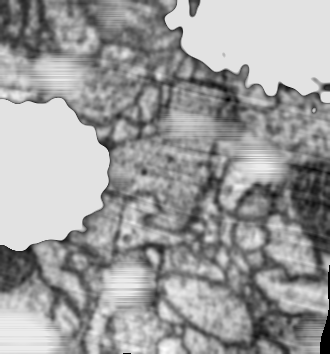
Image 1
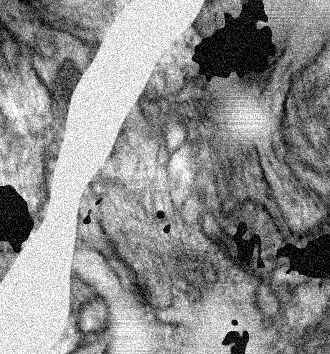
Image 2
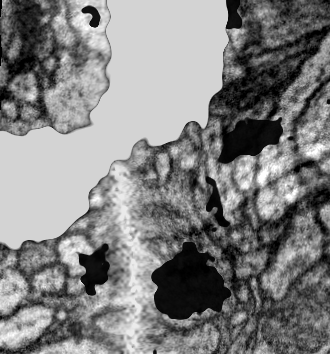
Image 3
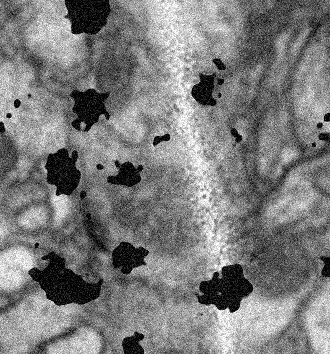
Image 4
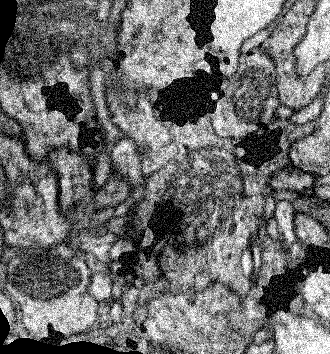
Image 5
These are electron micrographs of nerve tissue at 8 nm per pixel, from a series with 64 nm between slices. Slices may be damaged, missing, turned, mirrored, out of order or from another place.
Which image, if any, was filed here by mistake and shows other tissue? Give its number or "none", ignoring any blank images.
none

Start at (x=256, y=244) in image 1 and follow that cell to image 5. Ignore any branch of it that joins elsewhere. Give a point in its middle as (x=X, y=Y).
(x=306, y=229)

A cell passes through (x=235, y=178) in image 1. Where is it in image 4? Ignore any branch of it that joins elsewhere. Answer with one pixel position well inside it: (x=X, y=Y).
(x=60, y=202)

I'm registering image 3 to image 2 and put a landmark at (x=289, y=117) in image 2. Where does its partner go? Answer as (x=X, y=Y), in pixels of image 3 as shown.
(x=309, y=114)

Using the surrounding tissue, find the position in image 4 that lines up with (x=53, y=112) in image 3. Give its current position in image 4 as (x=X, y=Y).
(x=39, y=55)

